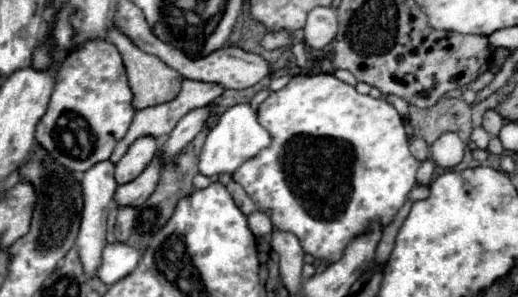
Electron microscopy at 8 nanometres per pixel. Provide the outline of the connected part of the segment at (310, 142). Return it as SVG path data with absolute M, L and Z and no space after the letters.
M310 74L310 76L294 76L290 78L290 82L278 90L278 92L272 92L258 108L258 122L270 132L270 146L260 150L254 158L246 160L236 172L234 172L234 180L246 190L246 194L256 202L256 206L266 212L274 226L278 230L286 230L286 232L292 232L298 236L302 248L306 254L312 254L314 258L320 258L320 260L326 260L326 264L332 264L336 262L340 256L342 256L342 250L346 248L346 244L362 234L372 220L378 220L382 226L390 224L394 214L404 206L406 198L408 198L408 192L412 190L412 186L416 184L416 172L420 168L420 162L410 154L408 150L408 136L406 136L406 130L404 130L404 122L400 118L400 114L396 112L396 108L386 100L386 98L372 98L368 94L360 94L356 92L354 86L338 80L334 74Z

